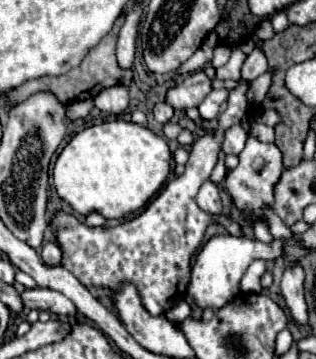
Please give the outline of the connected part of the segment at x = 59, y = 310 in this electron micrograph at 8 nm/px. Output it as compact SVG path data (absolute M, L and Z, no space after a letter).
M35 288L35 290L23 290L21 298L23 298L25 308L47 310L59 318L69 318L69 320L79 318L75 304L67 296L63 296L61 292L47 290L47 288Z

